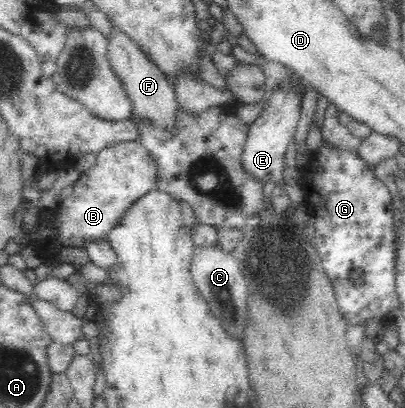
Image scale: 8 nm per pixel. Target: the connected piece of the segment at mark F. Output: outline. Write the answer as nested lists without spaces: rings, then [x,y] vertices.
[[[110,22],[111,26],[105,33],[106,57],[118,79],[124,84],[131,106],[136,114],[146,119],[154,119],[160,124],[171,126],[175,107],[178,105],[175,98],[175,89],[171,77],[154,62],[140,44],[120,28],[120,24]]]

